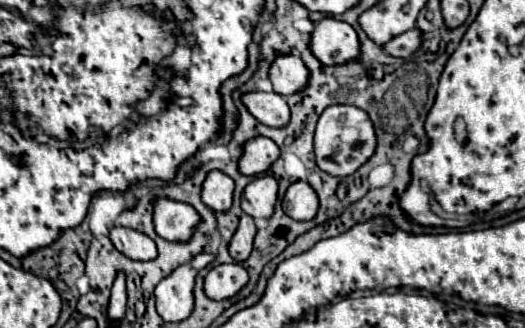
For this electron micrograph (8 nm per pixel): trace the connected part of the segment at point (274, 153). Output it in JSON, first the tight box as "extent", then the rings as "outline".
{"extent":[239,138,281,176],"outline":[[[253,138],[245,142],[243,156],[239,160],[239,172],[245,176],[259,176],[265,174],[271,164],[281,156],[279,146],[269,138]]]}

